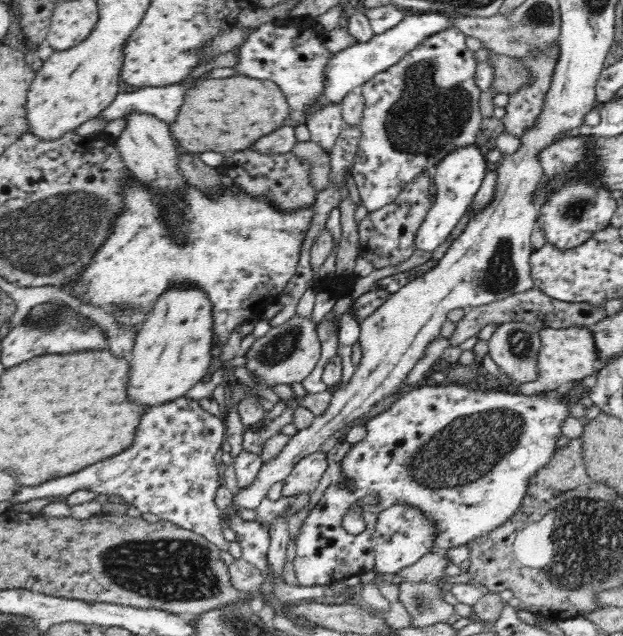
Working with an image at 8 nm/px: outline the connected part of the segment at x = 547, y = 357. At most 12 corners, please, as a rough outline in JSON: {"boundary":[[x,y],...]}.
{"boundary":[[589,327],[541,328],[541,379],[514,384],[534,396],[592,380],[598,349]]}

